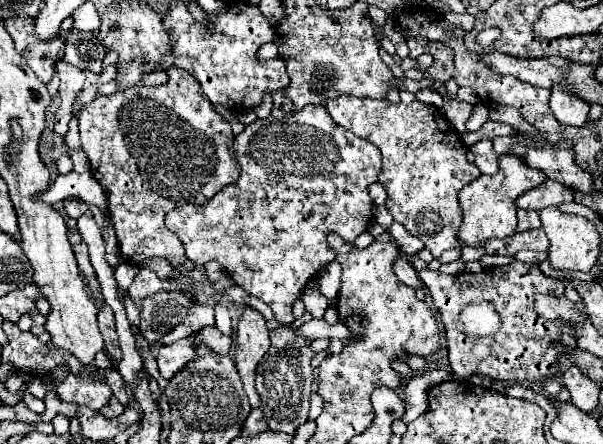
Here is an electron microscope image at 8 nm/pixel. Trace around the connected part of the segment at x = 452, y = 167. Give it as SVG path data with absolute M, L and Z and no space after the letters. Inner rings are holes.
M345 95L331 99L327 103L327 109L339 125L379 147L383 157L379 183L385 187L389 195L385 207L389 209L393 219L401 223L411 235L419 237L425 243L425 249L433 253L433 257L439 257L445 249L457 247L457 227L461 225L461 207L457 207L457 195L465 185L475 181L481 173L473 163L465 159L467 149L461 145L459 133L449 125L449 121L439 113L439 109L433 105L425 105L421 101L413 101L411 105L407 103L393 105L387 99L373 101L373 99L345 97Z

